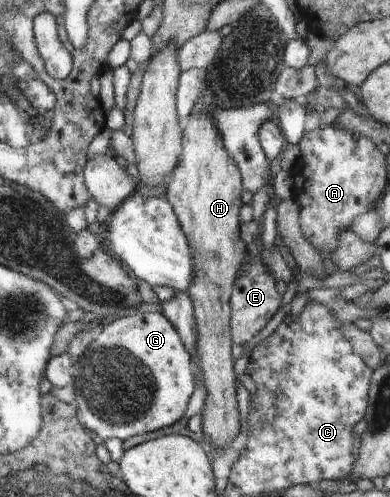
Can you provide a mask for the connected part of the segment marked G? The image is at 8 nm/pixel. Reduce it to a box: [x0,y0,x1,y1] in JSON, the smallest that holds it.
[72,308,195,442]

